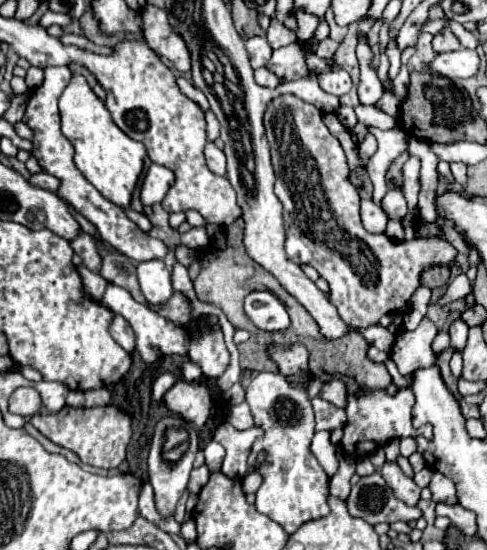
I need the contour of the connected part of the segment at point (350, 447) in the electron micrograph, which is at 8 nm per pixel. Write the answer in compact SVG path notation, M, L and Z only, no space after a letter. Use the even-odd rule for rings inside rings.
M401 388L397 394L389 394L387 390L371 390L363 396L349 396L347 424L343 428L341 450L353 458L371 454L375 448L383 446L391 438L405 438L405 436L419 436L419 430L411 424L411 408L415 404L415 396L411 388Z

